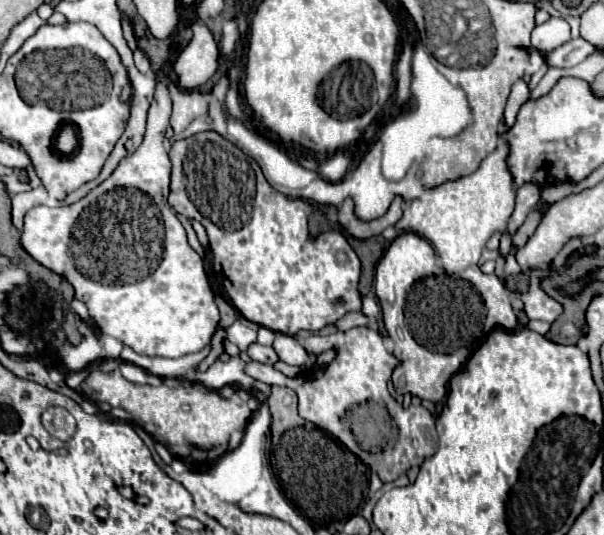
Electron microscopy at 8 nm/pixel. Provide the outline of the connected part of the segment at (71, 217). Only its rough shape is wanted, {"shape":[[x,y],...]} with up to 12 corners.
{"shape":[[171,76],[143,144],[21,244],[103,334],[179,358],[219,328],[167,204]]}

